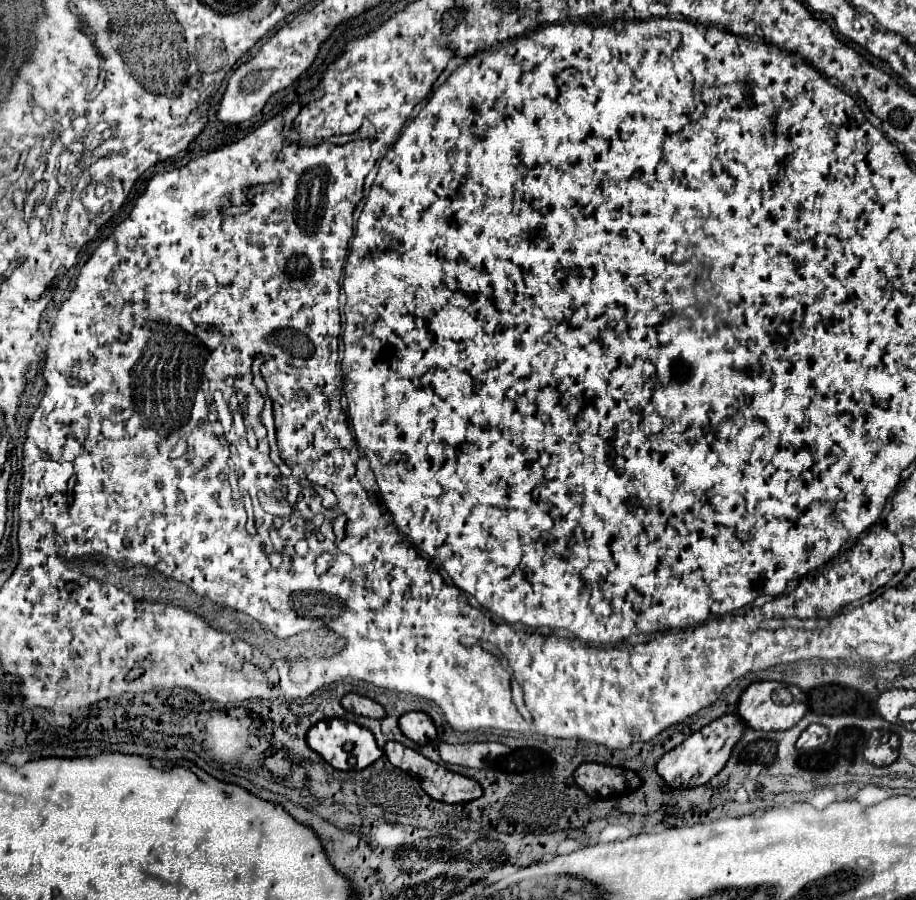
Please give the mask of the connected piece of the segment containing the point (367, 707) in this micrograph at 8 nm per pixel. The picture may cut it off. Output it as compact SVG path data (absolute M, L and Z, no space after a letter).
M355 692L345 694L343 700L341 700L341 706L343 706L347 712L361 714L361 716L367 716L367 718L383 718L383 716L385 716L385 710L381 708L381 704L373 702L373 700L367 698L367 696L355 694Z

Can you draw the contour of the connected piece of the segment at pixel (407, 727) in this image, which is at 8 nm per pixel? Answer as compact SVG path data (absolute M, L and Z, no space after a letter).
M407 712L399 718L401 732L417 744L427 744L437 738L433 720L425 712Z

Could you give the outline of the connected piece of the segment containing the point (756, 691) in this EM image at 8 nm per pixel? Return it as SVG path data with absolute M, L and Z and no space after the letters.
M755 682L743 690L737 702L737 714L747 728L765 732L789 730L803 718L807 710L803 692L795 686L787 686L793 702L783 704L777 702L777 692L781 688L785 688L781 682Z

